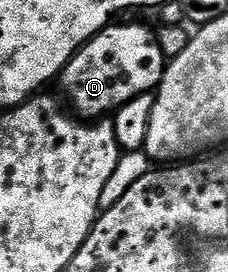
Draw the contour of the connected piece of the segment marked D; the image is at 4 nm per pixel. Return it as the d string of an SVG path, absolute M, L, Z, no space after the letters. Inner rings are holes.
M118 24L109 26L96 33L92 39L83 44L80 51L74 53L74 57L67 62L60 75L62 92L66 95L65 103L75 108L73 111L82 118L106 118L118 111L124 102L132 102L145 92L154 92L162 82L162 75L166 73L168 57L160 50L155 29L145 28L142 24Z

